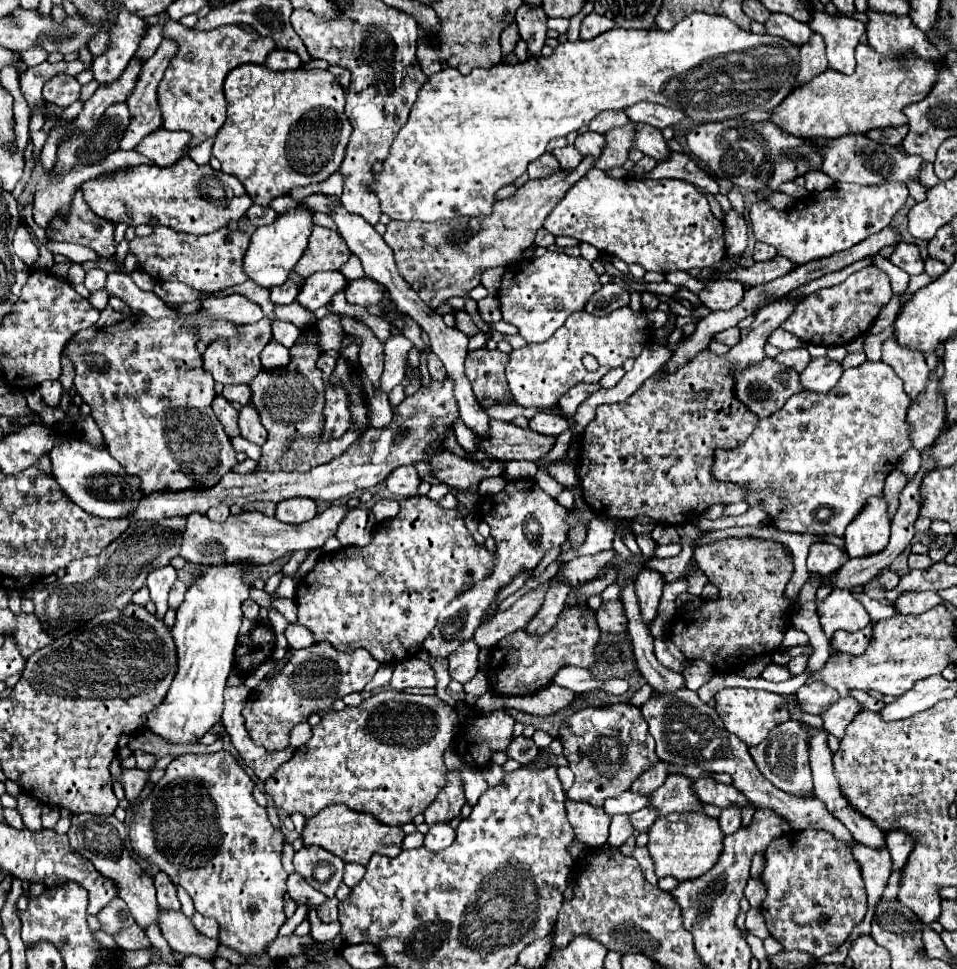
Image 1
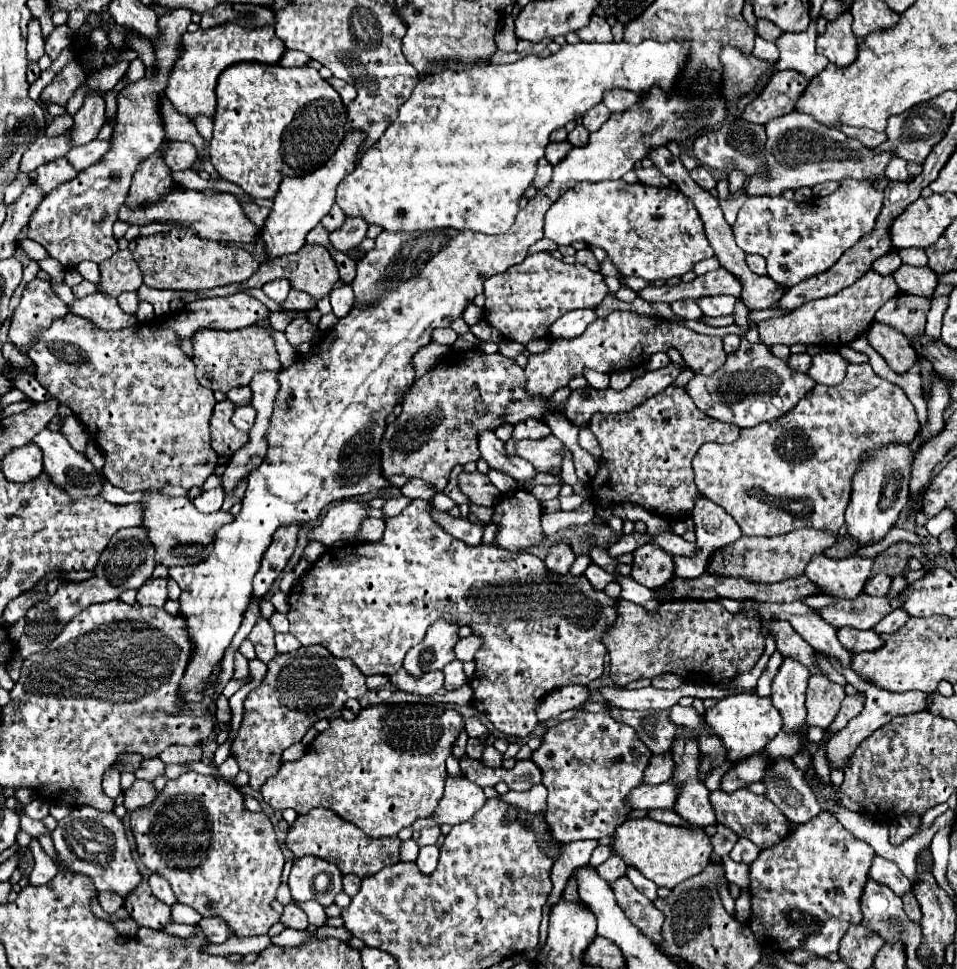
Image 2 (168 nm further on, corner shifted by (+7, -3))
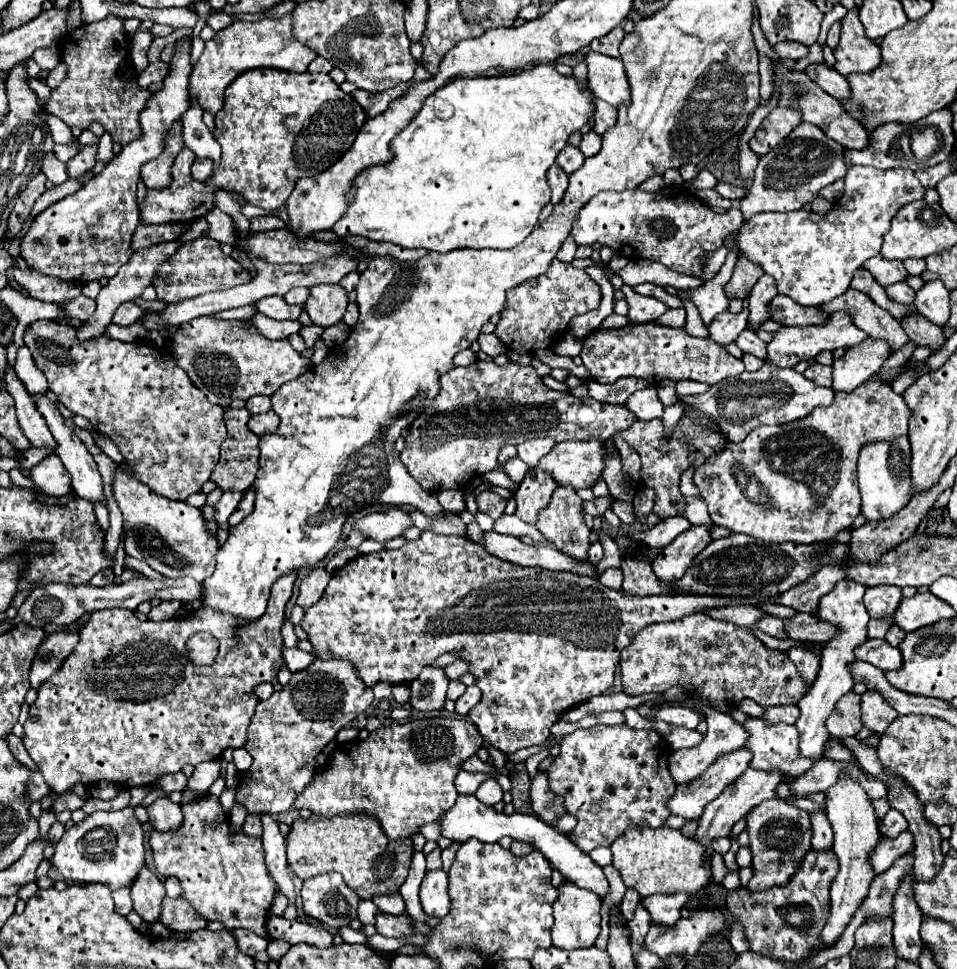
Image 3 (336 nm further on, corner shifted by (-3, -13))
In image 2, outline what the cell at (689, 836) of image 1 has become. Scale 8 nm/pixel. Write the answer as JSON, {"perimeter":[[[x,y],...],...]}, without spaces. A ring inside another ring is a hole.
{"perimeter":[[[650,817],[644,819],[628,819],[618,825],[612,835],[612,855],[624,859],[626,865],[638,869],[646,879],[654,881],[658,887],[674,889],[678,883],[702,873],[702,869],[710,863],[712,843],[704,829],[676,827],[658,823]]]}

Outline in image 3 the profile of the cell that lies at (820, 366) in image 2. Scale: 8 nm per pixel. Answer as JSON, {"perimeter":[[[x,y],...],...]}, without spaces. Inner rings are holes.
{"perimeter":[[[870,337],[854,349],[850,347],[844,357],[834,359],[832,363],[832,389],[846,393],[854,391],[860,383],[878,373],[888,355],[888,343]]]}

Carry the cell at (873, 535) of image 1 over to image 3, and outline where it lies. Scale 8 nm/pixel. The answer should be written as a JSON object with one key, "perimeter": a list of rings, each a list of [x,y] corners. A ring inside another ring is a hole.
{"perimeter":[[[908,437],[892,443],[876,443],[864,447],[858,459],[858,483],[862,495],[862,515],[866,521],[890,519],[912,499],[912,475],[910,475],[910,441]]]}

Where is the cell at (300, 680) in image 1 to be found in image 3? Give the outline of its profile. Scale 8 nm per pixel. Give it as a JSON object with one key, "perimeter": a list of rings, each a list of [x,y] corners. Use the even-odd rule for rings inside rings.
{"perimeter":[[[314,659],[314,663],[310,665],[310,667],[306,667],[304,671],[296,671],[296,673],[292,673],[292,677],[290,677],[290,681],[288,681],[288,685],[282,689],[282,691],[274,691],[272,693],[272,697],[268,697],[266,701],[260,701],[258,705],[256,705],[256,713],[254,713],[254,717],[252,717],[252,723],[250,723],[250,727],[248,727],[248,741],[246,741],[246,751],[252,755],[252,767],[248,769],[248,773],[244,775],[244,779],[242,779],[242,785],[238,785],[238,791],[236,791],[236,801],[240,801],[242,805],[246,805],[246,809],[250,811],[250,813],[282,813],[282,811],[288,811],[290,807],[292,807],[292,803],[294,803],[294,799],[296,799],[296,795],[302,791],[302,787],[304,785],[308,785],[310,783],[310,779],[312,779],[312,775],[316,773],[316,763],[314,763],[314,757],[336,737],[336,733],[340,731],[340,729],[344,729],[344,727],[348,727],[350,725],[350,721],[358,715],[358,713],[364,713],[370,705],[372,705],[372,701],[374,701],[374,695],[372,695],[372,689],[368,687],[368,685],[364,685],[364,681],[360,681],[360,677],[358,677],[358,673],[356,673],[356,667],[352,667],[352,663],[348,663],[348,661],[336,661],[336,659],[330,659],[330,661],[322,661],[322,659]]]}

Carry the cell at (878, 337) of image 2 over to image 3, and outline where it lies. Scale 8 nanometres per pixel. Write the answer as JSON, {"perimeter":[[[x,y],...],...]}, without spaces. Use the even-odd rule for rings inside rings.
{"perimeter":[[[848,289],[844,295],[828,301],[826,309],[824,309],[824,305],[820,305],[820,311],[826,311],[826,313],[838,311],[838,309],[852,309],[856,327],[866,331],[868,337],[872,337],[872,339],[884,339],[890,345],[892,353],[902,349],[906,343],[910,343],[902,325],[896,319],[892,319],[892,315],[888,311],[878,307],[862,291]]]}

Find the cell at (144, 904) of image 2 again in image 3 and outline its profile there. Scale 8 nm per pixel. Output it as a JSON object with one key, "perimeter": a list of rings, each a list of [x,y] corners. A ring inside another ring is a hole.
{"perimeter":[[[142,869],[140,875],[136,877],[136,883],[132,883],[132,903],[134,911],[146,921],[146,923],[156,923],[160,921],[160,909],[162,909],[162,899],[164,899],[164,885],[162,881],[150,871]]]}

